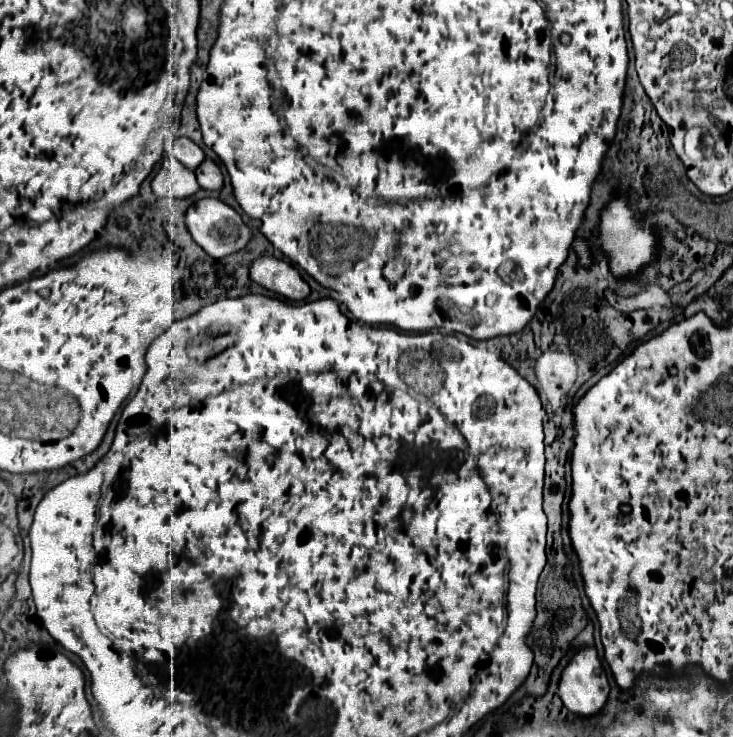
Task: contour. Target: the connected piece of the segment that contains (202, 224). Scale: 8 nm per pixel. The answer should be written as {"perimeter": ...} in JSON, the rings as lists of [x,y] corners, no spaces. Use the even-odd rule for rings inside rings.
{"perimeter":[[[213,198],[197,200],[197,202],[187,210],[185,222],[187,222],[187,228],[189,228],[191,236],[193,236],[193,240],[195,240],[211,258],[215,258],[215,260],[243,250],[243,248],[253,240],[251,228],[243,222],[243,218],[241,218],[231,206],[223,204],[221,200],[213,200]]]}

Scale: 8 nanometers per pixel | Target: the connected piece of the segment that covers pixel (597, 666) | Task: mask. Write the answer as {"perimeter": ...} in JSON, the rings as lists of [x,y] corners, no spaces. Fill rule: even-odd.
{"perimeter":[[[583,648],[563,670],[559,696],[567,710],[577,716],[593,716],[603,710],[609,696],[609,682],[595,648]]]}

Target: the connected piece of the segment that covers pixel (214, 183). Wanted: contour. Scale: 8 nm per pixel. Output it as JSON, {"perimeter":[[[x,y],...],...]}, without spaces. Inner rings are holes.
{"perimeter":[[[207,158],[199,166],[199,170],[195,170],[195,174],[197,174],[201,188],[205,188],[205,190],[221,190],[223,188],[223,172],[221,172],[217,162]]]}

